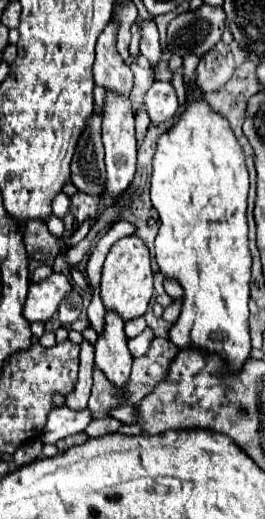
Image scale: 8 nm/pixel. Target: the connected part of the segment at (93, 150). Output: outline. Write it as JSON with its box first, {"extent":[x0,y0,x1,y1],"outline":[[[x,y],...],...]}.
{"extent":[71,113,105,195],"outline":[[[93,113],[91,119],[87,119],[85,131],[79,137],[73,161],[71,161],[71,183],[77,187],[77,191],[87,195],[103,195],[105,193],[105,161],[103,161],[103,143],[101,143],[101,115]]]}

